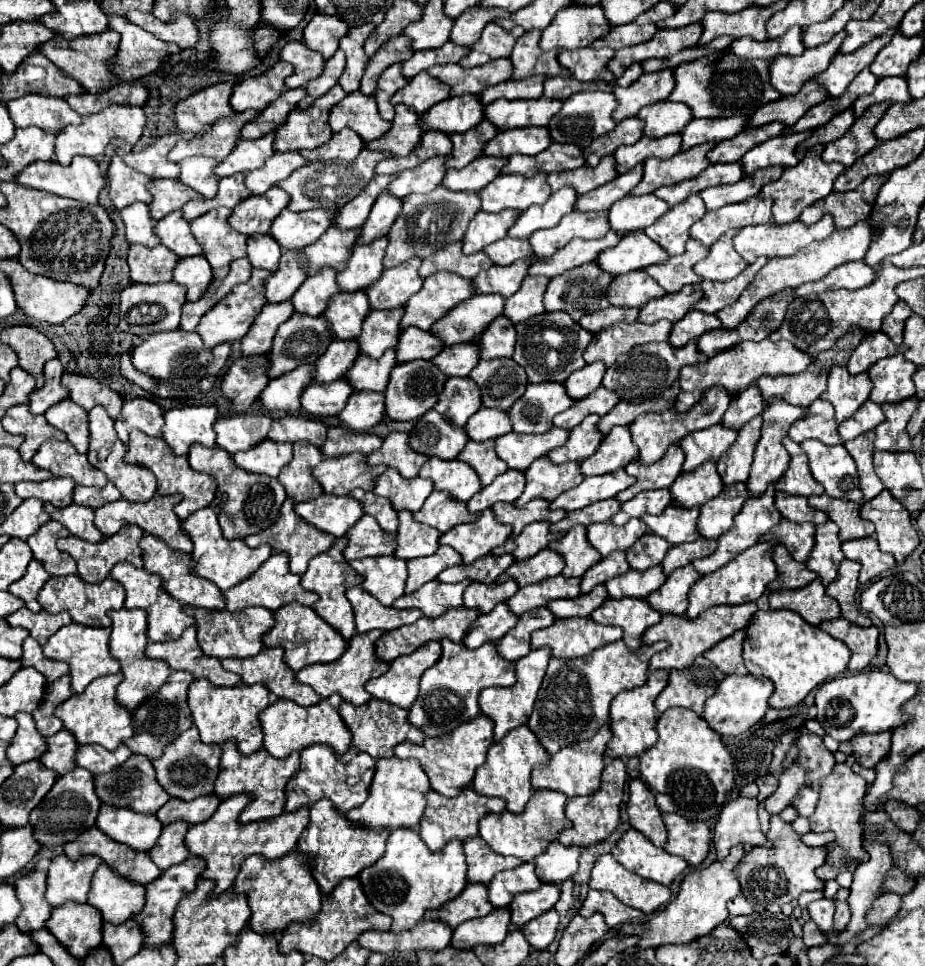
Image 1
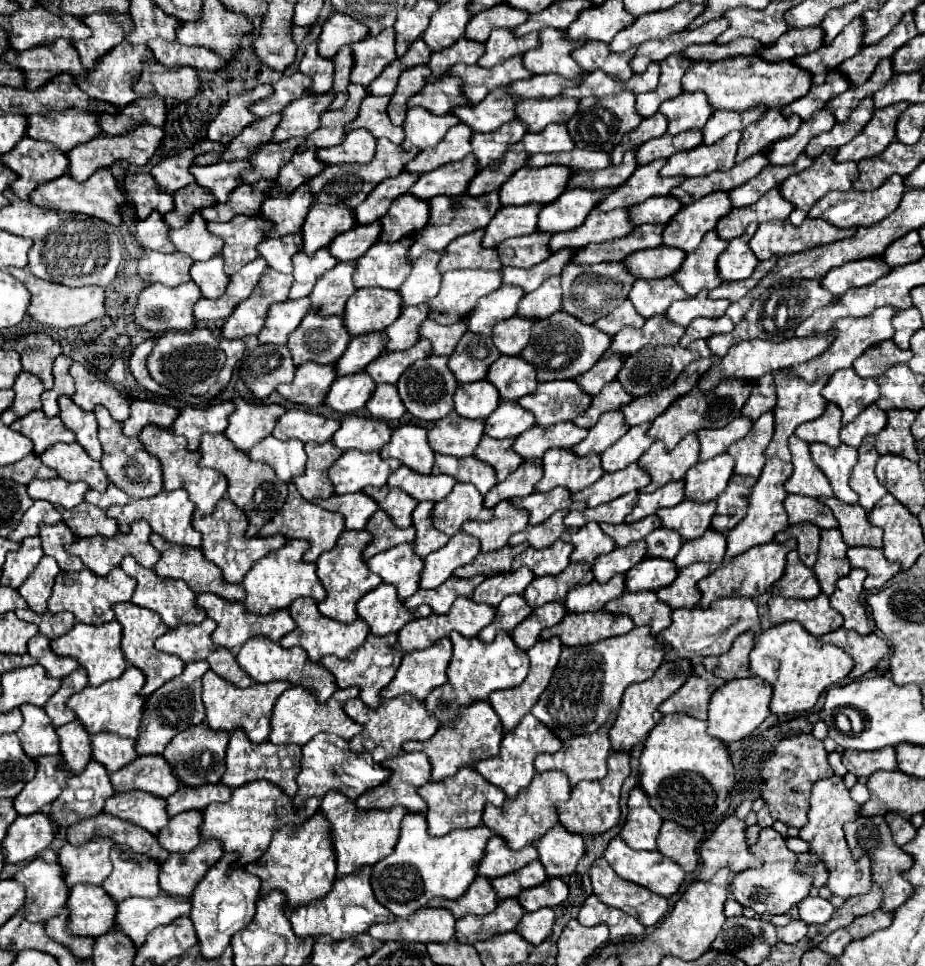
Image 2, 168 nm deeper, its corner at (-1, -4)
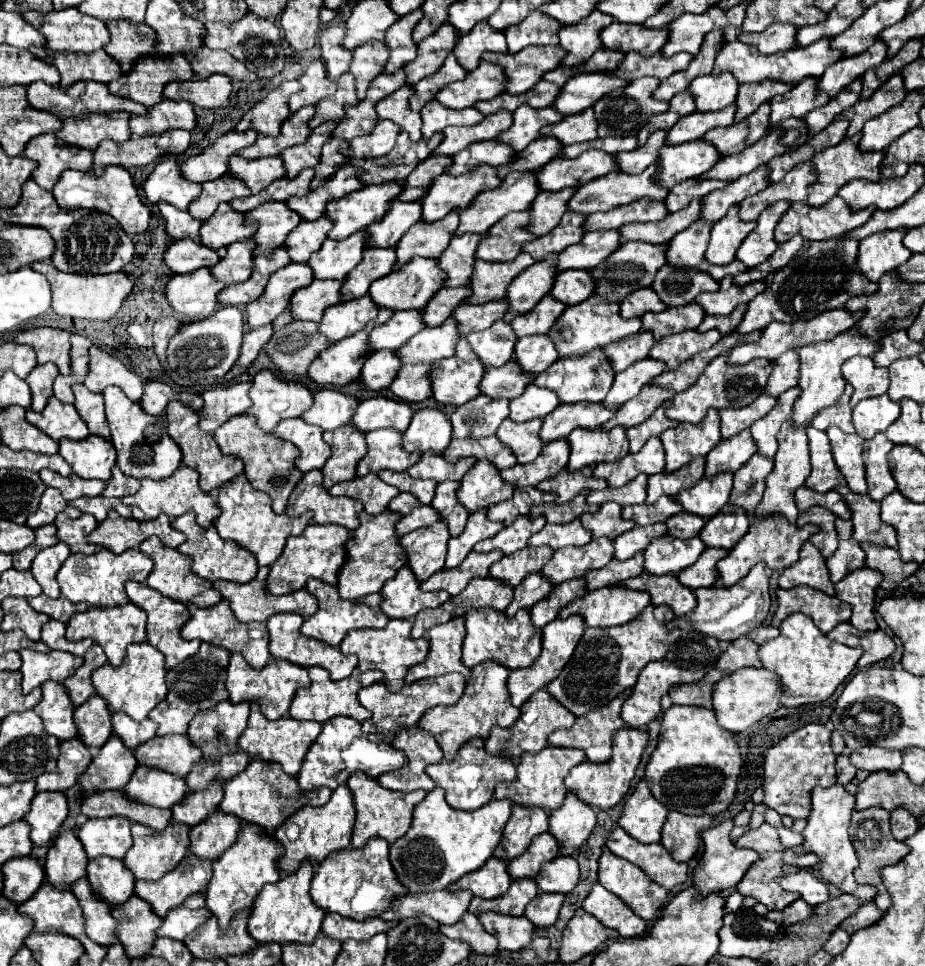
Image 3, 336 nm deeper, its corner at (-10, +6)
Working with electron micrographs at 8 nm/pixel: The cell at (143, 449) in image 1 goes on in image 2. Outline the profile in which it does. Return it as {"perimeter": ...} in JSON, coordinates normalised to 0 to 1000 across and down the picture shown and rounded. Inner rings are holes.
{"perimeter":[[[161,439],[150,455],[159,462],[159,466],[163,466],[163,470],[168,470],[176,482],[176,497],[178,497],[178,507],[189,507],[189,505],[198,505],[204,511],[204,518],[211,522],[213,532],[228,532],[230,524],[245,511],[245,495],[235,489],[235,487],[224,487],[215,482],[215,466],[204,466],[202,464],[202,453],[198,451],[189,451],[183,443],[174,443],[168,439]]]}

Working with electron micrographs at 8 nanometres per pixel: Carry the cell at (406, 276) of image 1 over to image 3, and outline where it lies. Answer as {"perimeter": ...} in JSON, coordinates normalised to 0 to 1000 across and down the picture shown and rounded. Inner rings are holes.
{"perimeter":[[[502,242],[491,244],[484,253],[484,257],[474,267],[474,277],[482,284],[480,296],[502,296],[508,290],[510,273],[512,273],[512,261],[521,244],[515,242]]]}

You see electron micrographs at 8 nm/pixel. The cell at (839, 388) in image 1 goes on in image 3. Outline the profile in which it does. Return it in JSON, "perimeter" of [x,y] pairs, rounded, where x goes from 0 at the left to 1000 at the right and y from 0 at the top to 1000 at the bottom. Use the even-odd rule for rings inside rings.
{"perimeter":[[[923,369],[915,373],[910,377],[910,387],[912,387],[912,393],[923,402],[923,408],[919,414],[921,422],[934,412],[958,408],[962,398],[960,381],[949,381],[945,379],[943,371],[934,371],[934,369]]]}

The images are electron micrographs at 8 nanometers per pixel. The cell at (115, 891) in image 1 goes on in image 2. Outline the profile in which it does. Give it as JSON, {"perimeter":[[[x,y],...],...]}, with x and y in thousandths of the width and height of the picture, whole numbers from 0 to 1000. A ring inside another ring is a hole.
{"perimeter":[[[120,876],[120,892],[122,892],[122,903],[111,913],[111,919],[126,934],[139,928],[168,930],[170,925],[174,925],[172,892],[165,892],[161,886],[135,888],[133,876]]]}

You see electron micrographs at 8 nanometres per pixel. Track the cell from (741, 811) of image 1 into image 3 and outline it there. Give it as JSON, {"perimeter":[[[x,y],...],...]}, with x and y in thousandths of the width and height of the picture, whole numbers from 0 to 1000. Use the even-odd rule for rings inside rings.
{"perimeter":[[[783,849],[772,857],[765,857],[759,861],[759,870],[761,870],[761,884],[750,901],[750,917],[755,917],[757,928],[765,928],[768,923],[781,923],[787,919],[794,919],[802,907],[806,905],[806,901],[819,890],[819,884],[815,880],[802,880],[796,878],[794,872],[789,870],[789,859],[794,857],[791,849]]]}

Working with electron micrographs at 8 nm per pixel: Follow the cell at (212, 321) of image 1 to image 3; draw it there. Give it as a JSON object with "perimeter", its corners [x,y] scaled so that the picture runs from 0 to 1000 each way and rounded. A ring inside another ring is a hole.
{"perimeter":[[[314,271],[311,277],[296,282],[283,306],[266,317],[266,335],[270,340],[292,335],[303,323],[309,321],[318,300],[333,296],[337,290],[337,277],[333,273]]]}

